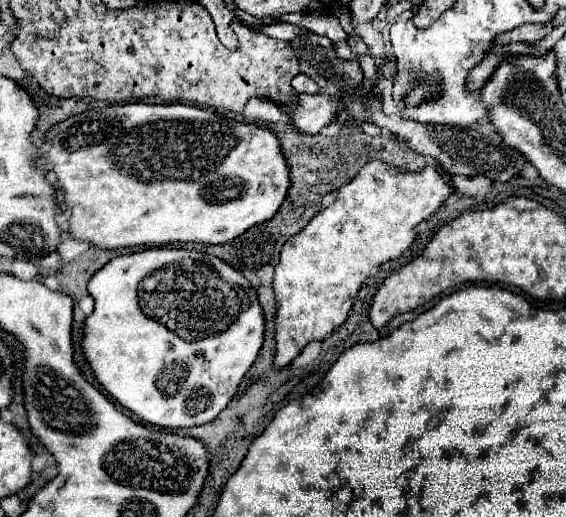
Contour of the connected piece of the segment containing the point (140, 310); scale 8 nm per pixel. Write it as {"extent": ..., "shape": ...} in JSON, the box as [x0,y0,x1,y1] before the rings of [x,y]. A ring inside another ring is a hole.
{"extent":[82,249,264,429],"shape":[[[146,249],[146,251],[140,251],[140,253],[130,253],[130,255],[114,257],[100,271],[96,271],[92,275],[92,279],[88,283],[88,293],[92,295],[92,299],[94,299],[96,305],[94,305],[94,311],[84,319],[82,355],[84,355],[86,363],[90,363],[94,379],[122,407],[126,407],[138,421],[142,421],[146,425],[154,425],[154,427],[160,427],[160,429],[190,429],[190,427],[214,421],[220,415],[220,411],[226,409],[226,405],[236,395],[242,377],[246,375],[246,371],[250,369],[250,365],[254,363],[254,359],[256,359],[256,355],[258,355],[258,351],[262,347],[262,339],[264,339],[264,315],[260,313],[260,303],[256,305],[256,293],[254,293],[254,289],[228,263],[224,263],[224,261],[212,257],[212,255],[200,253],[200,251],[188,251],[188,249]],[[226,329],[228,329],[228,333],[216,333],[216,337],[208,337],[214,331],[226,331]]]}

